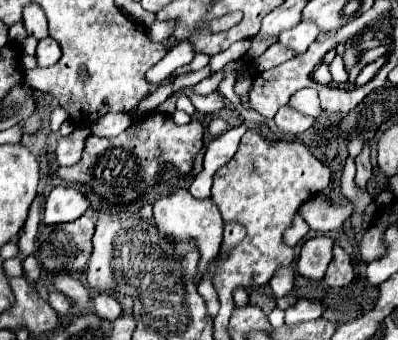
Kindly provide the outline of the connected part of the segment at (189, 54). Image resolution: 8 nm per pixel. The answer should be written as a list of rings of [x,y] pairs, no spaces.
[[[185,39],[181,43],[177,43],[153,69],[147,71],[147,79],[153,85],[159,85],[163,79],[167,79],[175,69],[191,63],[195,57],[195,49],[193,49],[193,41]]]

